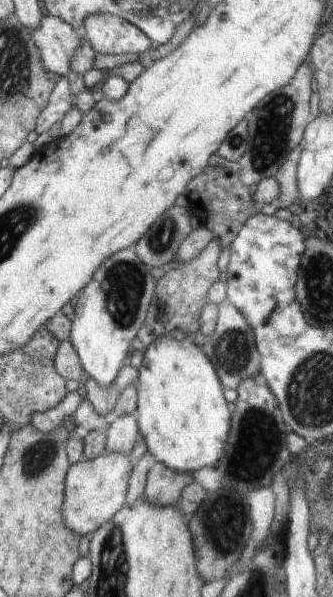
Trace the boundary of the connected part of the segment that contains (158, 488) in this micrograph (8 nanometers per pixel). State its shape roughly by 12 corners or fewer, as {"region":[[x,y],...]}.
{"region":[[156,462],[147,472],[144,498],[174,506],[194,481]]}

